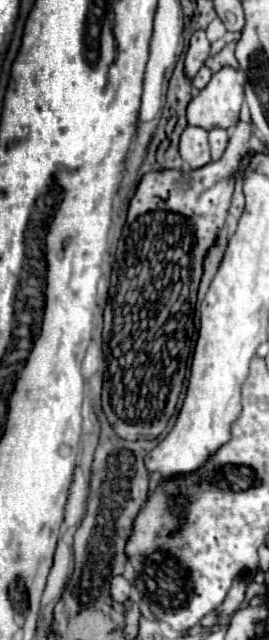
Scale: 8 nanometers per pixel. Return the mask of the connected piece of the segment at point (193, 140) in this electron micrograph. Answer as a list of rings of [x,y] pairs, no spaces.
[[[188,125],[180,139],[180,155],[192,169],[208,165],[212,161],[208,147],[208,131]]]

